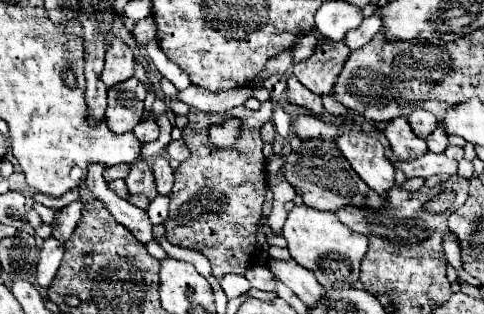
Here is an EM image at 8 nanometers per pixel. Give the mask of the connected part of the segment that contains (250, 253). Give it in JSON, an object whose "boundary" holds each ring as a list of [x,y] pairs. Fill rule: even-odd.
{"boundary":[[[270,101],[262,103],[256,111],[240,105],[225,115],[192,109],[188,113],[188,125],[182,129],[182,139],[192,151],[192,157],[176,169],[170,215],[164,221],[166,237],[174,245],[202,253],[212,263],[212,277],[216,281],[226,273],[244,273],[258,255],[256,233],[266,193],[266,157],[262,155],[264,143],[258,131],[270,119]],[[228,117],[238,117],[242,121],[242,137],[234,147],[214,151],[214,147],[206,145],[206,131],[210,125],[222,123],[222,119]]]}

